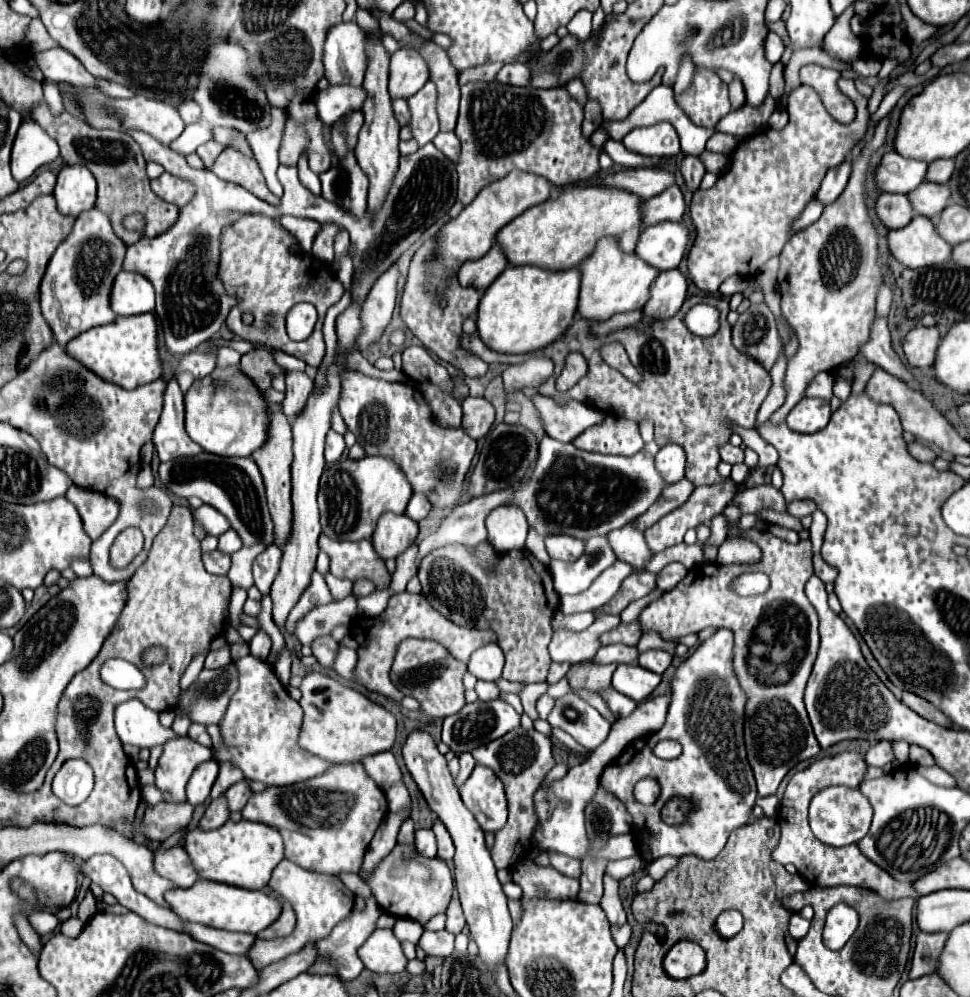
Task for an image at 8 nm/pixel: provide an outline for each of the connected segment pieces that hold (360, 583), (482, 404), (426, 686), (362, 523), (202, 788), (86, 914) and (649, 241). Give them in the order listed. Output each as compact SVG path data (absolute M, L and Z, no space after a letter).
M358 579L358 581L354 583L352 595L354 595L356 599L360 599L360 597L364 597L364 595L372 593L372 591L374 591L374 585L372 585L372 581L368 581L368 579Z
M468 395L462 401L462 409L464 409L462 429L474 439L484 437L494 423L494 407L484 397Z
M406 639L400 643L390 679L406 695L416 697L422 703L422 713L428 717L448 717L464 707L464 665L450 657L450 653L436 641Z
M364 457L358 461L346 459L338 461L330 467L324 469L320 477L320 491L318 491L318 509L320 509L320 525L322 533L334 541L360 541L360 539L370 539L376 527L376 521L382 513L404 513L406 505L412 497L412 487L406 481L404 473L396 463L392 463L386 457Z
M214 759L202 763L190 777L188 787L186 787L186 795L190 805L200 805L206 801L206 795L210 793L214 781L218 775L218 763Z
M86 893L84 901L78 905L78 919L86 923L94 913L96 913L96 901L94 901L92 893Z
M658 223L642 229L642 237L638 239L638 249L634 253L642 257L648 265L658 267L660 271L676 269L684 259L690 243L690 233L682 223Z

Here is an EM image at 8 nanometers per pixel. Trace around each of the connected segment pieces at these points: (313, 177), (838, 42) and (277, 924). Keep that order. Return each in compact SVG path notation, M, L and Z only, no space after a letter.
M302 155L300 161L298 161L298 173L300 173L300 181L306 189L310 191L320 191L320 177L318 173L314 173L310 167L308 167L308 157Z
M850 5L850 9L846 9L834 23L834 27L826 33L824 37L824 51L834 57L840 59L844 63L852 63L854 59L864 55L862 49L862 39L856 37L850 29L850 19L854 15L854 5Z
M266 889L266 895L282 901L282 917L278 917L278 921L274 921L274 925L270 925L262 933L258 933L258 937L272 939L272 937L286 937L286 935L290 935L294 931L294 925L296 925L294 909L290 907L290 903L284 897L280 897L278 893L274 893L272 889Z

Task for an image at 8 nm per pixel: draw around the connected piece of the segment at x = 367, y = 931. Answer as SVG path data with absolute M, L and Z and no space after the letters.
M374 897L366 899L366 907L362 911L352 911L346 921L340 921L330 937L318 941L318 959L326 959L340 971L342 981L354 981L364 965L356 955L358 947L372 935L376 929L376 921L384 911L376 903Z

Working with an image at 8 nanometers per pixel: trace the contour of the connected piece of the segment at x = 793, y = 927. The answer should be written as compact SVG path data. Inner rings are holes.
M792 915L790 917L790 935L794 939L802 939L808 933L808 929L810 929L810 921L802 919L800 915Z

